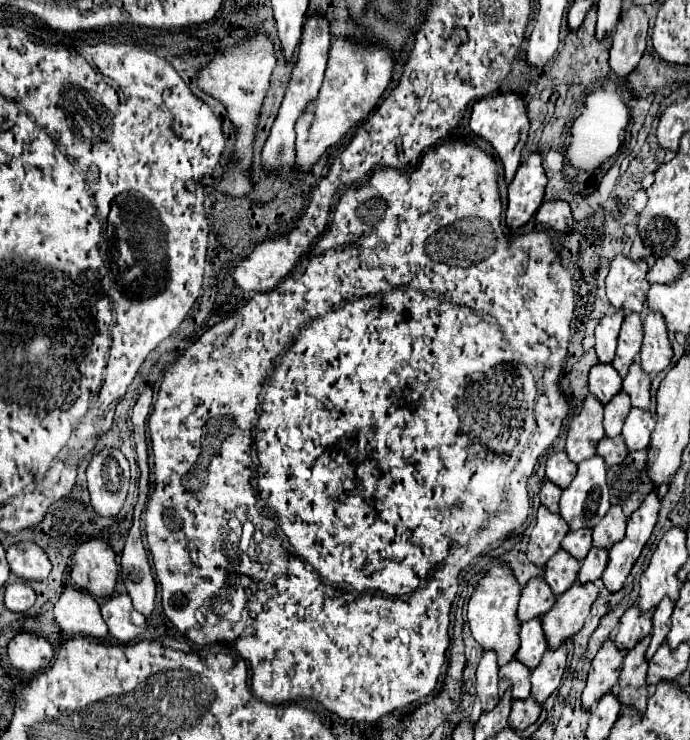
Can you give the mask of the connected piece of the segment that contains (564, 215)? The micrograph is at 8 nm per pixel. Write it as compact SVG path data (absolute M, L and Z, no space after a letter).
M544 201L540 209L536 211L536 219L552 229L560 231L570 231L572 229L572 215L570 215L570 205L568 201Z

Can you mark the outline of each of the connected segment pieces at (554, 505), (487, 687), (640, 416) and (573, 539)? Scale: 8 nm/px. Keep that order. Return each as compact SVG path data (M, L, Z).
M546 481L546 483L540 487L540 501L542 501L542 505L544 505L548 511L558 513L558 499L560 499L560 493L562 493L560 487L556 487L554 483Z
M484 651L482 661L476 669L476 693L482 711L492 711L498 705L498 665L494 651Z
M630 409L626 421L624 421L624 429L622 429L622 439L628 451L642 451L648 449L650 443L650 433L654 431L654 417L648 411L640 411L640 409Z
M588 529L568 533L564 537L564 543L562 543L562 549L578 561L582 561L588 555L590 547L592 547L592 531L588 531Z

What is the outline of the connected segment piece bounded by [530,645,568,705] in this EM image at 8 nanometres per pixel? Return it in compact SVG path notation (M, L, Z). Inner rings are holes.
M560 645L554 651L546 651L540 665L532 671L532 691L536 703L544 703L560 685L566 671L566 647Z

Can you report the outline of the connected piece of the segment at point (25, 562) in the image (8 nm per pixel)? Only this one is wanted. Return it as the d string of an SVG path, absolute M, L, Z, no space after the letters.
M20 541L6 549L10 569L24 581L44 581L50 573L50 561L34 541Z

